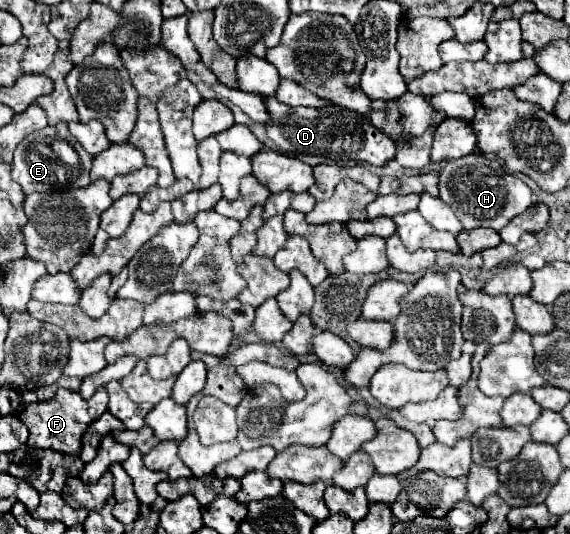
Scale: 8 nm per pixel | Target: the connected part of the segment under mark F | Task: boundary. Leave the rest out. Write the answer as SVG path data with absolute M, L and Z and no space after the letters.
M100 388L92 396L92 400L84 400L78 392L58 390L56 398L48 400L48 402L38 402L38 404L26 406L26 410L20 414L20 420L30 430L28 446L54 450L54 452L62 452L62 454L68 454L68 456L80 456L84 432L88 430L88 426L92 422L96 422L96 418L100 418L100 414L106 412L106 406L108 406L106 388Z

